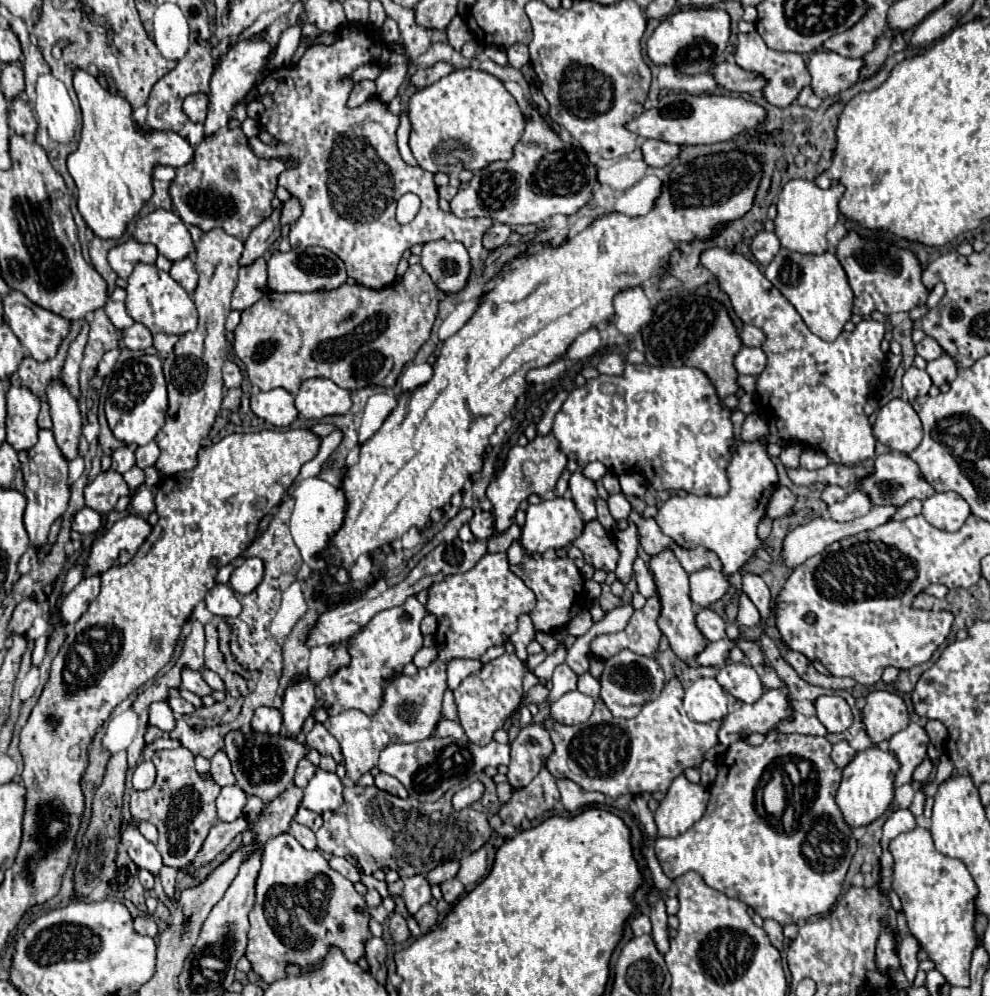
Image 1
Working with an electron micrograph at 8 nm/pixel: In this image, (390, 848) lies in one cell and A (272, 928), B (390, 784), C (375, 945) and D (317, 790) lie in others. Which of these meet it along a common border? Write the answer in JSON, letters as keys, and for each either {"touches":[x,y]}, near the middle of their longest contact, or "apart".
{"A":{"touches":[322,852]},"B":{"touches":[390,793]},"C":"apart","D":{"touches":[340,806]}}

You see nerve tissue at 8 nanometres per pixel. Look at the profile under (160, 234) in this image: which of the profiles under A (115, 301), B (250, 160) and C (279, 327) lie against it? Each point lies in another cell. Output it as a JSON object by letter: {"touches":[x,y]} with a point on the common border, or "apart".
{"A":"apart","B":{"touches":[180,217]},"C":"apart"}

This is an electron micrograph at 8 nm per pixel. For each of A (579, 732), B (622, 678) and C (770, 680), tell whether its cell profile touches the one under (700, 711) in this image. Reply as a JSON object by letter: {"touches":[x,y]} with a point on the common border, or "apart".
{"A":{"touches":[693,719]},"B":"apart","C":"apart"}

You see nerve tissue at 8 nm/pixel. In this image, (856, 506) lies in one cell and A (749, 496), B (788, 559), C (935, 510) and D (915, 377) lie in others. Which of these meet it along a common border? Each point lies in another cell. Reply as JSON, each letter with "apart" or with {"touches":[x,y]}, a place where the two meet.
{"A":"apart","B":{"touches":[851,519]},"C":"apart","D":"apart"}

